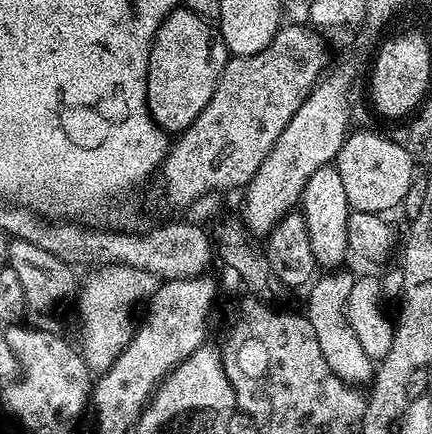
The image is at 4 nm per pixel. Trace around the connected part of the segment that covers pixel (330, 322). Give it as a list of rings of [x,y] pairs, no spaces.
[[[337,268],[322,274],[325,275],[321,279],[318,277],[307,290],[309,291],[307,317],[311,326],[315,328],[315,338],[319,340],[319,348],[323,348],[329,367],[343,381],[350,384],[368,383],[375,373],[375,362],[367,356],[367,352],[363,352],[363,347],[355,336],[355,328],[351,326],[349,319],[349,293],[354,275],[348,274],[345,268]]]

